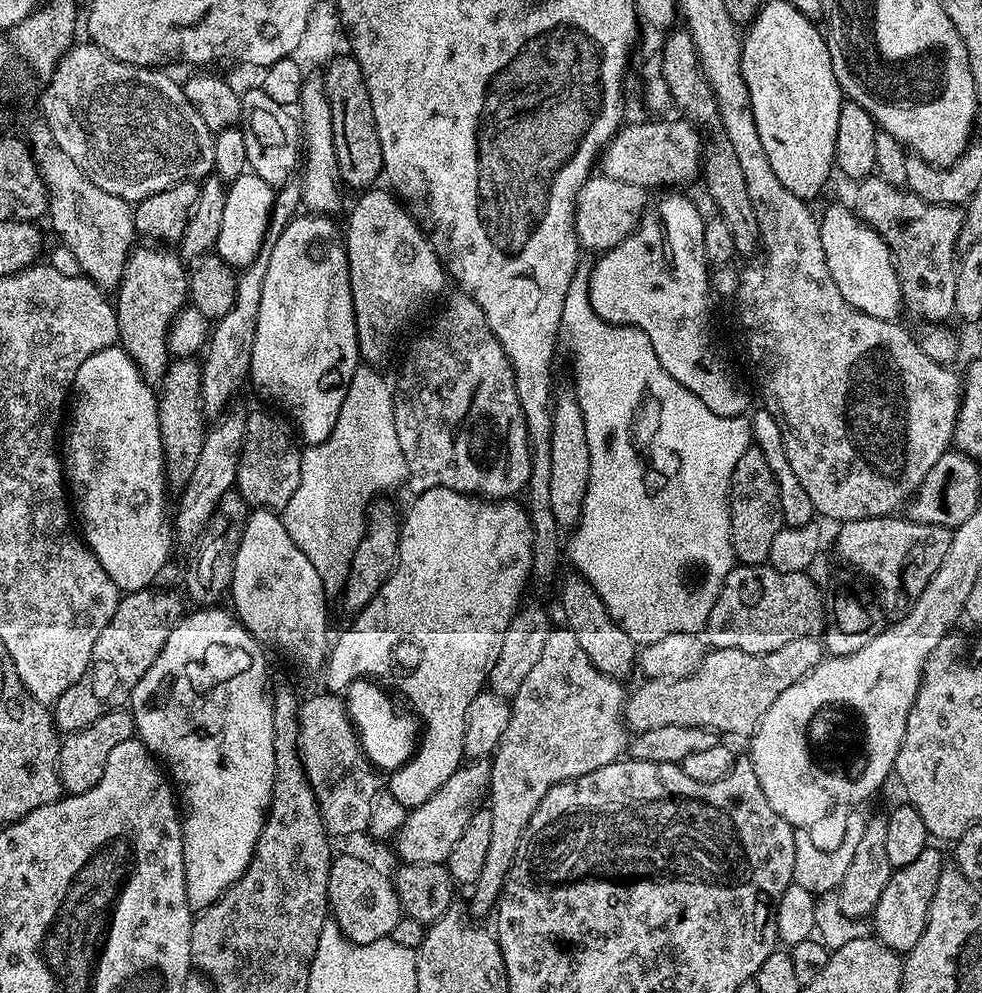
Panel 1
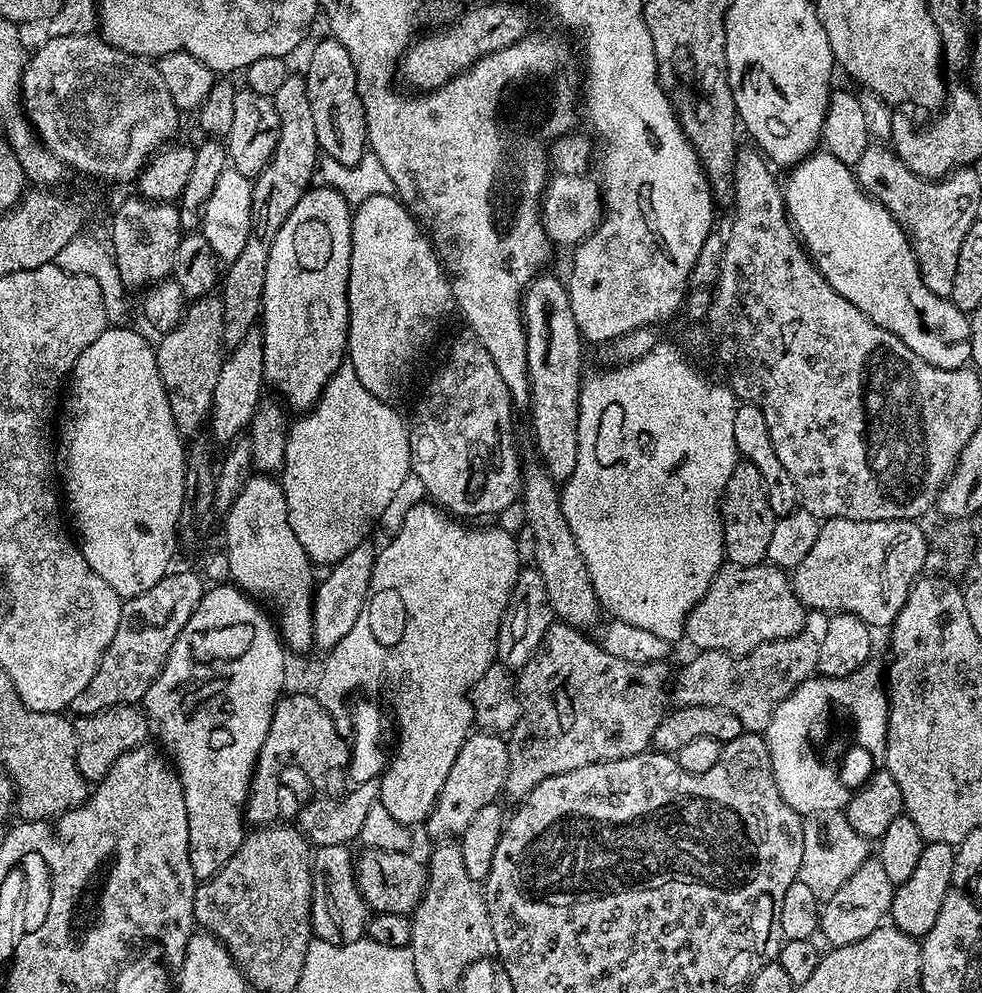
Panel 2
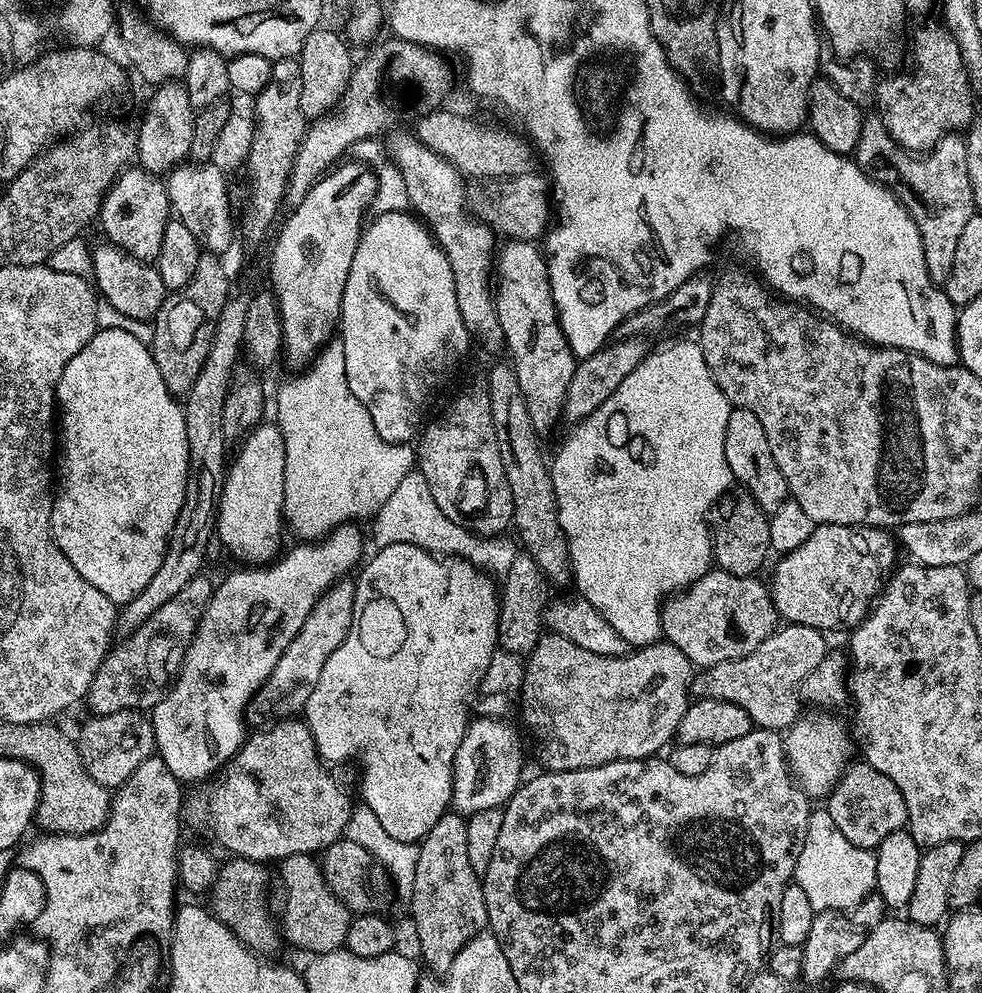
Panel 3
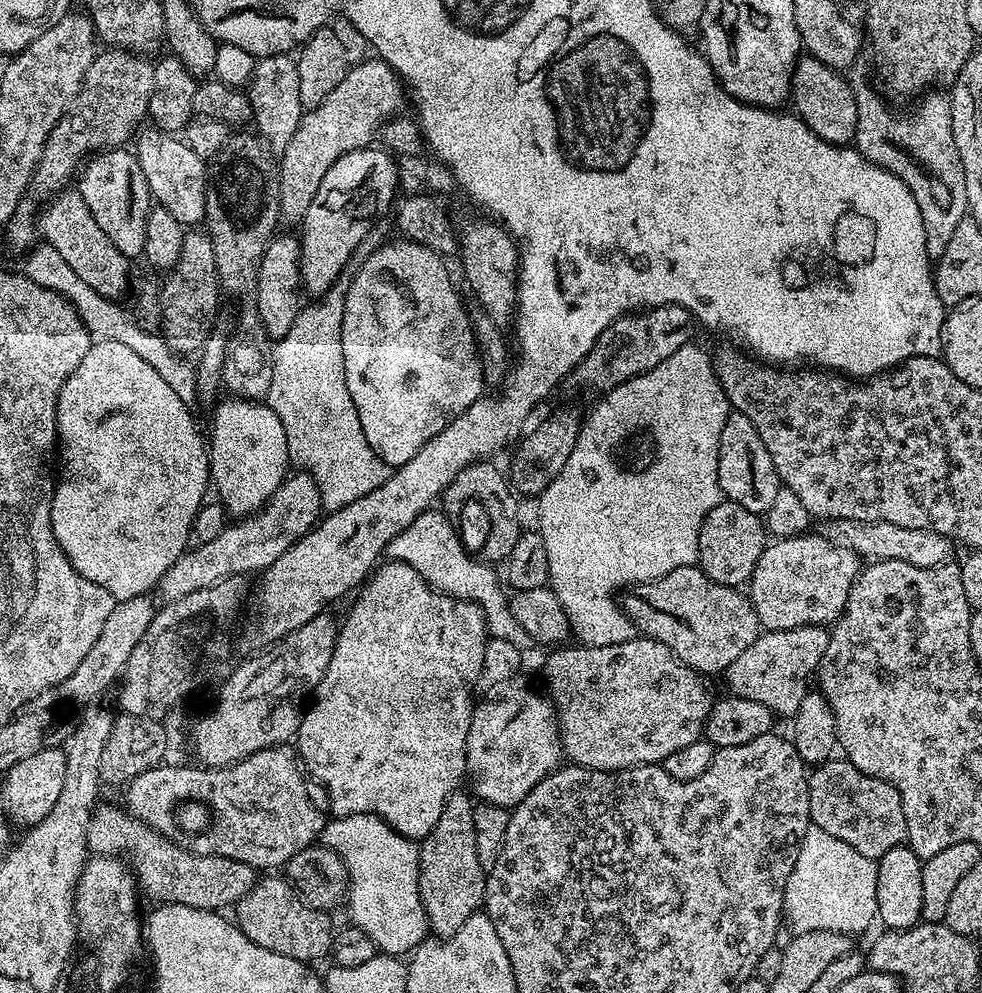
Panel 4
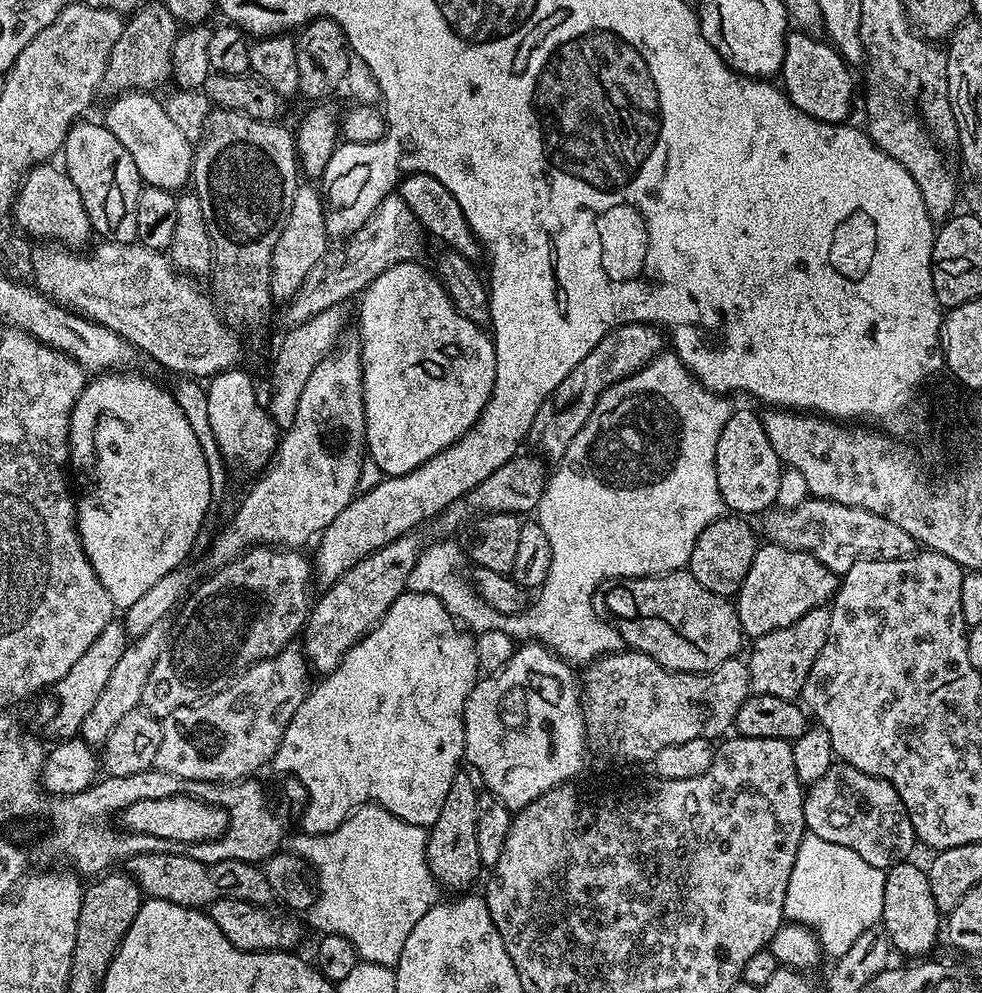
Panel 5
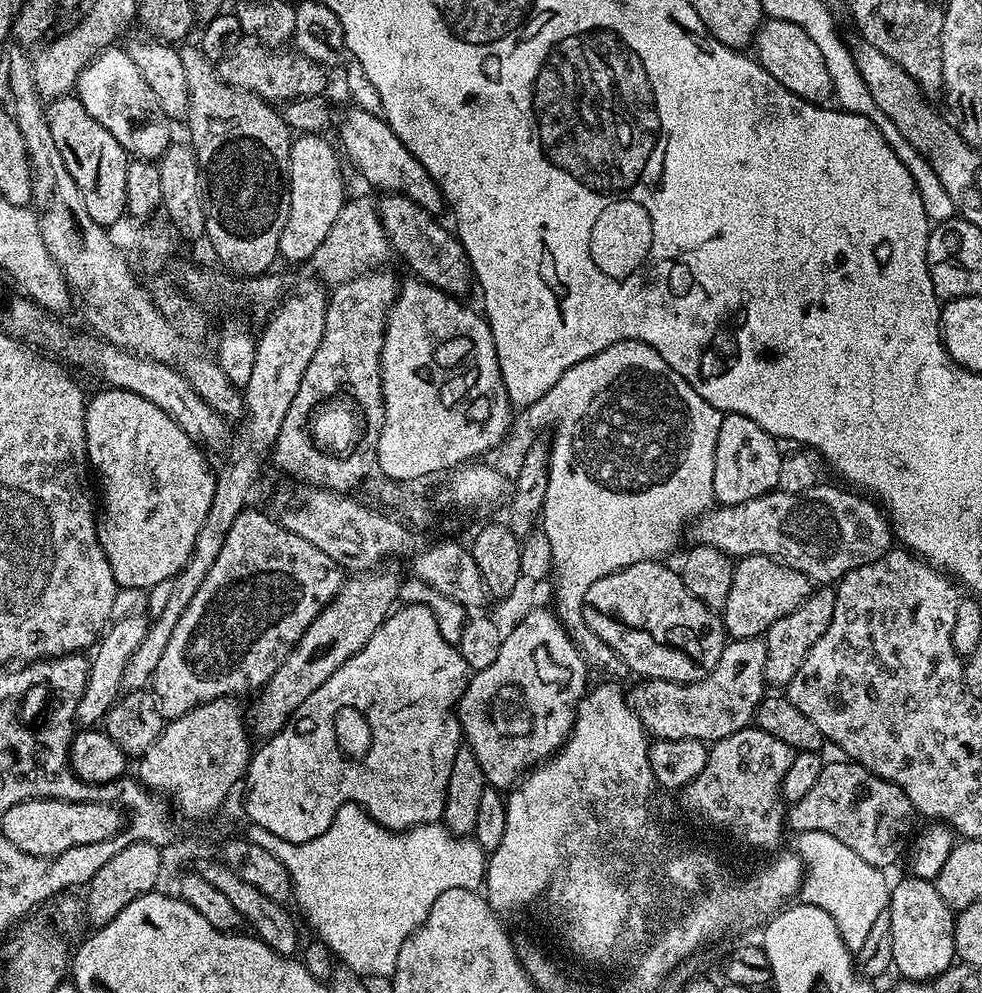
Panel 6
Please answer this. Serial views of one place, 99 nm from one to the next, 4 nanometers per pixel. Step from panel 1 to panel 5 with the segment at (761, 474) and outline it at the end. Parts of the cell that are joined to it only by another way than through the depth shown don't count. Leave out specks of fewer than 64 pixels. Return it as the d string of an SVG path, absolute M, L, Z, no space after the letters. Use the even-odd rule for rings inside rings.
M725 514L719 520L710 522L702 534L698 534L698 542L694 542L694 550L686 565L698 583L706 590L719 596L735 597L746 578L746 570L750 570L750 562L754 562L754 554L758 547L758 539L752 533L747 519L736 514Z

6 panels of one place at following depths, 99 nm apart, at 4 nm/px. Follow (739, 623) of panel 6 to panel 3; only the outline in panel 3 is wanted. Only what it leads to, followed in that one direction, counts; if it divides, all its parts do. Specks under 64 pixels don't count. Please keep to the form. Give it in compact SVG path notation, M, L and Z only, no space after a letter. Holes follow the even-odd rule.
M818 524L810 534L810 538L806 538L806 542L802 542L802 546L798 546L796 550L783 553L777 559L780 561L777 562L776 569L772 572L772 580L770 579L770 591L772 593L772 601L776 607L777 617L781 621L790 624L801 624L802 626L818 628L825 634L831 634L835 628L845 628L845 630L855 628L868 615L870 605L880 595L888 577L892 575L897 567L896 552L898 553L898 544L891 531L882 528L866 528L863 524Z

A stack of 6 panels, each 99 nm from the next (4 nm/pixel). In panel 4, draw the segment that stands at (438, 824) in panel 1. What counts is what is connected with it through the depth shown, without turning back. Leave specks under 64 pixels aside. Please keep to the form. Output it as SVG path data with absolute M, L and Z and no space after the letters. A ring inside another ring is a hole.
M516 688L497 700L477 703L472 709L466 754L467 771L471 776L473 772L471 791L485 804L515 808L562 760L560 730L551 699L544 694L535 696L528 688Z

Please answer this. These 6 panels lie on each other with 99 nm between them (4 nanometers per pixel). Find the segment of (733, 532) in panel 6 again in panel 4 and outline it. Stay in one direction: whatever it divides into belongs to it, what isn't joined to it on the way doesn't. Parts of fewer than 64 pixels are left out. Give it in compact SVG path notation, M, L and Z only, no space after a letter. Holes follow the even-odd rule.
M834 520L827 525L826 535L830 542L849 548L868 562L897 560L910 562L910 566L937 568L953 563L954 542L934 530L910 530L910 526L894 526L894 522L858 522L857 520Z

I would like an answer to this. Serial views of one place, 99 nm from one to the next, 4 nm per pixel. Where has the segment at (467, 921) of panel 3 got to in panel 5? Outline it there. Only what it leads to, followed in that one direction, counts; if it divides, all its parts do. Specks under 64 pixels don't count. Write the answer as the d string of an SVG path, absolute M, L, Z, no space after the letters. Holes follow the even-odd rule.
M461 770L456 773L454 782L446 794L446 802L442 802L442 810L438 813L438 818L427 829L428 845L426 846L426 858L437 885L464 888L460 890L471 889L468 887L475 882L476 875L482 872L482 865L478 858L478 826L476 825L478 784L471 775L468 777L466 772Z

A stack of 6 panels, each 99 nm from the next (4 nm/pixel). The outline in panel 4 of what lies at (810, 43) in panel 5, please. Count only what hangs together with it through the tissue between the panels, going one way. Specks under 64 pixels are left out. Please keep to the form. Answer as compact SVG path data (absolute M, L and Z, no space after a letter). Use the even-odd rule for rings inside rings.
M807 54L801 55L796 62L796 70L792 75L792 94L790 104L793 104L795 115L818 138L828 144L848 146L856 139L858 130L858 106L854 102L851 83L843 80L837 69L818 62L818 58Z

